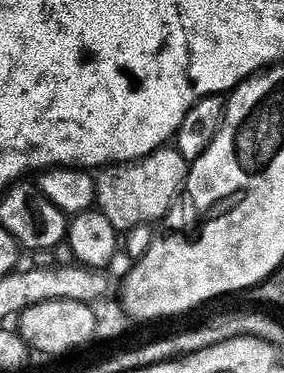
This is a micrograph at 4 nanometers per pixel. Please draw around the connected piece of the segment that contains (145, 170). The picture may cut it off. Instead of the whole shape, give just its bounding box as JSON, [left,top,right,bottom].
[97,146,188,234]

